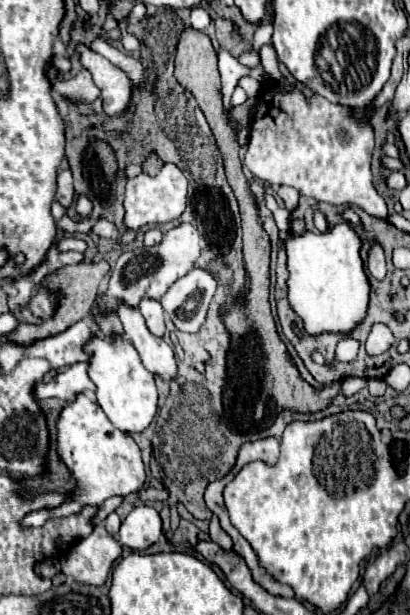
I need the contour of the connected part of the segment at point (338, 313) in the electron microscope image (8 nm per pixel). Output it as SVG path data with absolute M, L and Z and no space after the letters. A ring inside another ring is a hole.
M340 223L322 233L304 233L300 237L280 233L280 241L288 251L288 299L296 315L304 321L304 331L310 335L330 331L348 333L354 329L368 305L368 279L360 259L360 237L348 223Z

